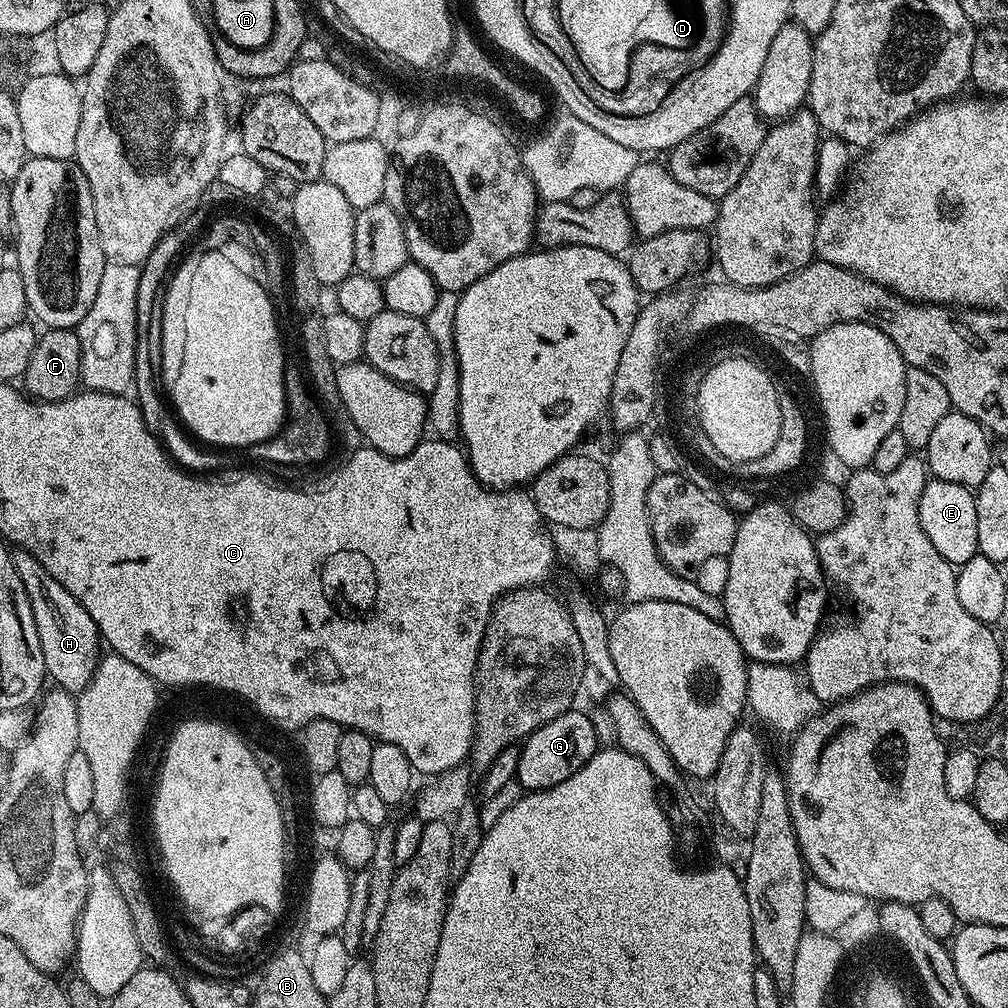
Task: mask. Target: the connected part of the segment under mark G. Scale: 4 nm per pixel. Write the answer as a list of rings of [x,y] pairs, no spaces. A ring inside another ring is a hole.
[[[575,710],[564,712],[552,722],[534,730],[519,745],[516,779],[519,780],[521,789],[541,792],[550,786],[558,786],[558,782],[566,782],[566,778],[570,778],[598,751],[596,736],[598,730],[590,718]]]

